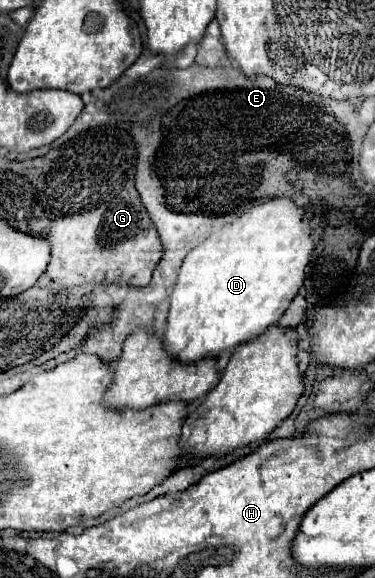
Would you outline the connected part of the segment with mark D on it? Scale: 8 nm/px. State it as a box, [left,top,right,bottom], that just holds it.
[163,197,315,363]

